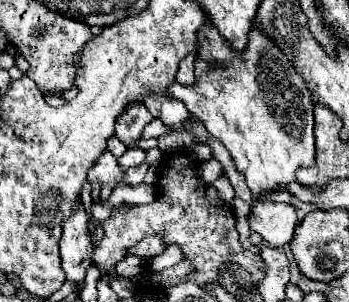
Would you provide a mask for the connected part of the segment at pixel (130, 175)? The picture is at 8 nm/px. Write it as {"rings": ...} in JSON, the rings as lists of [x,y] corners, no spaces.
{"rings":[[[141,163],[141,165],[137,165],[137,167],[129,167],[129,169],[125,171],[125,175],[123,175],[123,181],[129,183],[129,185],[139,185],[139,183],[143,183],[149,167],[151,167],[149,163]]]}

